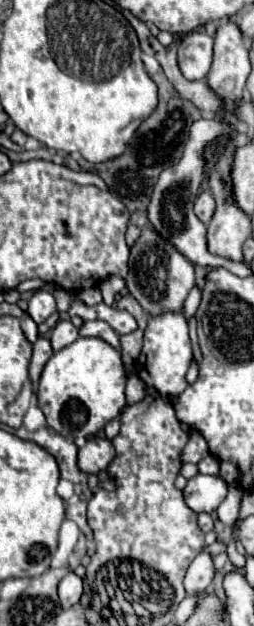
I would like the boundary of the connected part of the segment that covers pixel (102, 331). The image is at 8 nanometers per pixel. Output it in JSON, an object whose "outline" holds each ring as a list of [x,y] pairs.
{"outline":[[[85,321],[85,325],[79,329],[79,335],[81,335],[81,337],[97,337],[97,339],[103,339],[103,341],[107,341],[111,347],[121,349],[119,335],[117,335],[105,321]]]}

